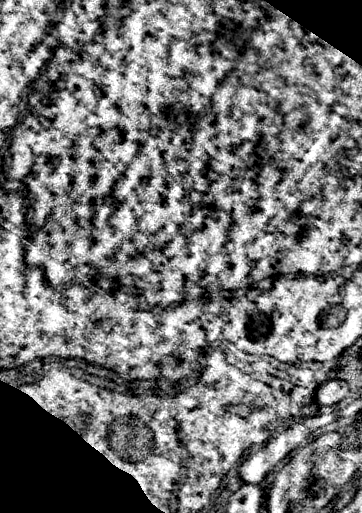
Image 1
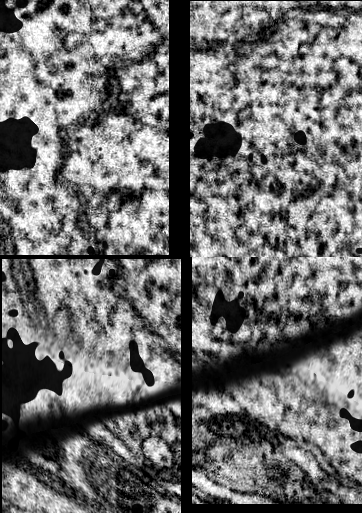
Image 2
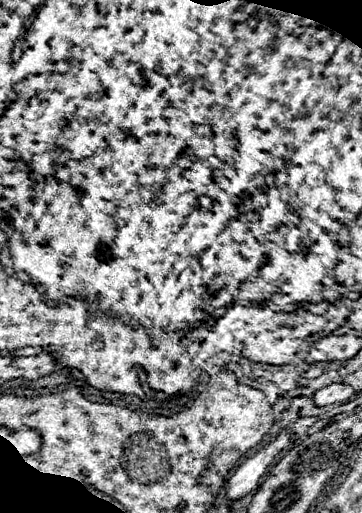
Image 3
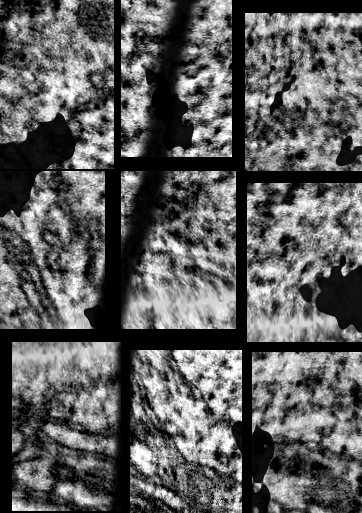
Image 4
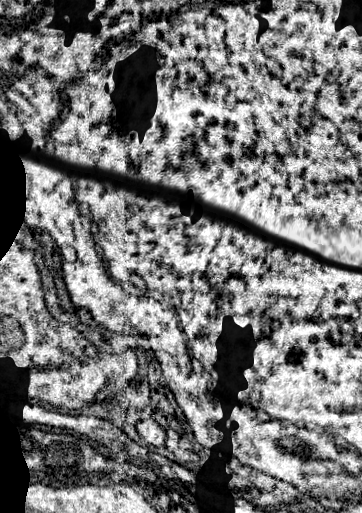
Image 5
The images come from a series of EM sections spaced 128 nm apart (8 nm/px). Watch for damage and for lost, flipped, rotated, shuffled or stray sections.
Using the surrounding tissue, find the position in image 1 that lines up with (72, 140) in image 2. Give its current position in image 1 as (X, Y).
(27, 264)

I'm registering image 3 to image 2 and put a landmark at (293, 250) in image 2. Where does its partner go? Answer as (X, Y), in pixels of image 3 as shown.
(215, 155)

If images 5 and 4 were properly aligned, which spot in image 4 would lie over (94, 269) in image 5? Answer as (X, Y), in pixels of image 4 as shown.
(76, 276)

